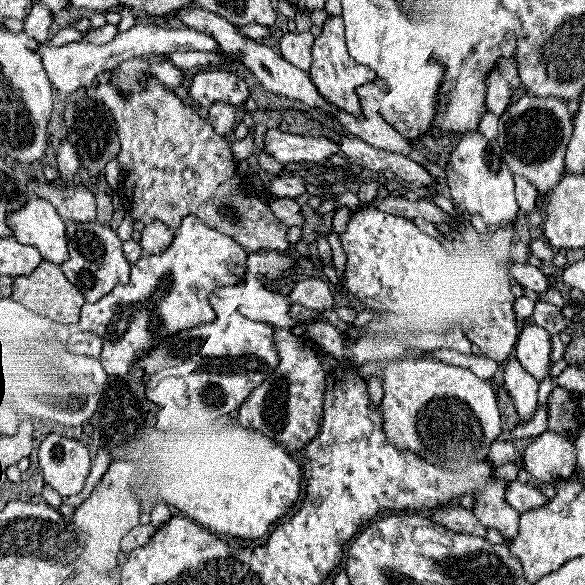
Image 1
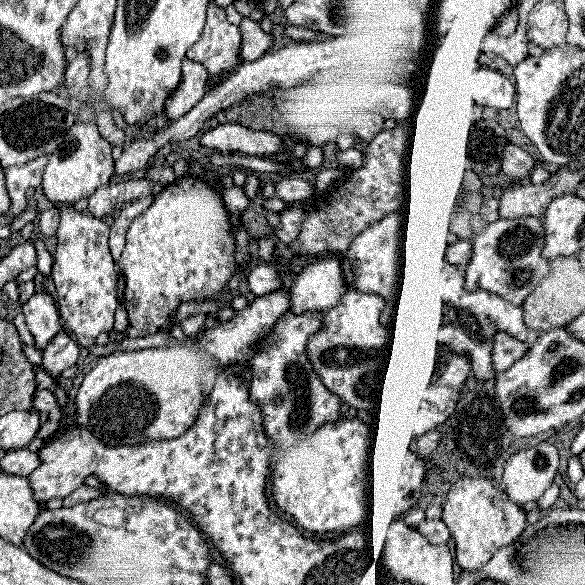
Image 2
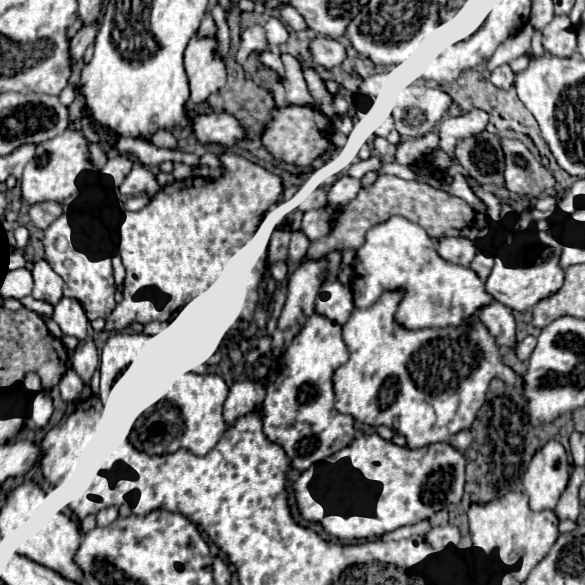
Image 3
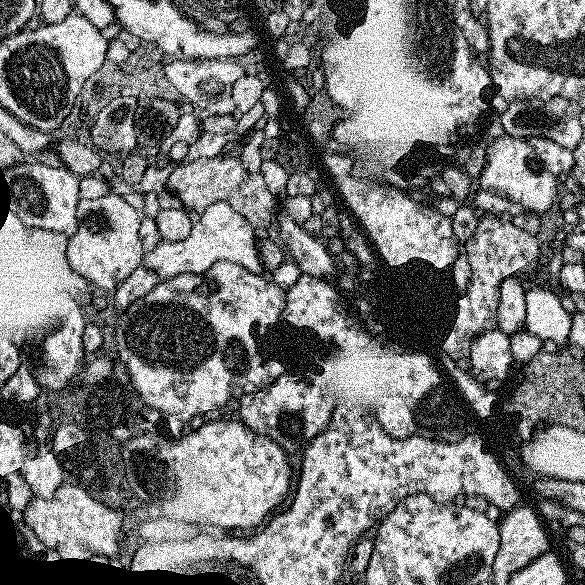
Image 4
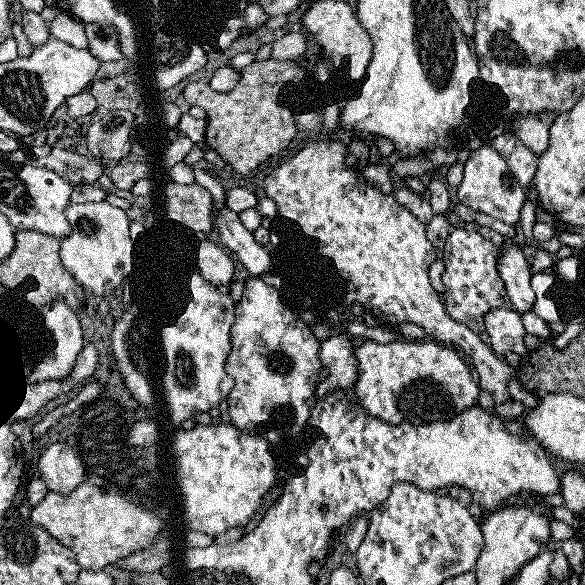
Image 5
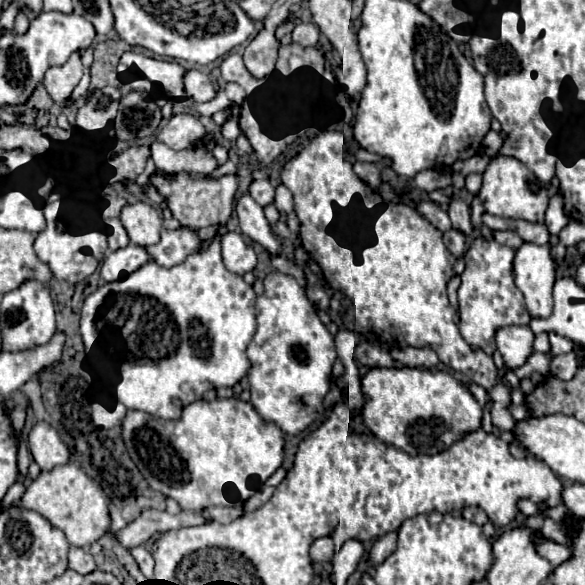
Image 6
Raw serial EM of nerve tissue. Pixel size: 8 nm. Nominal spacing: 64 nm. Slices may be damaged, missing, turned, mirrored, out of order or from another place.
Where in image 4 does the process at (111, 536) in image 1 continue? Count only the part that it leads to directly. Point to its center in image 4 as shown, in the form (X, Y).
(78, 529)

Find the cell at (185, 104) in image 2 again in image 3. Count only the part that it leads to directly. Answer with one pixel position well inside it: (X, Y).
(204, 65)

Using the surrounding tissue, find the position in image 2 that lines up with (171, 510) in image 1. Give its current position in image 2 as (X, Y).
(403, 513)

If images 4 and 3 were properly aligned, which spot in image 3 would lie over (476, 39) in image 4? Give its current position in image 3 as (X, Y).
(89, 34)

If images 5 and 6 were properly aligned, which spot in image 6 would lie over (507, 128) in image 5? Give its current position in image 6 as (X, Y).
(522, 136)

